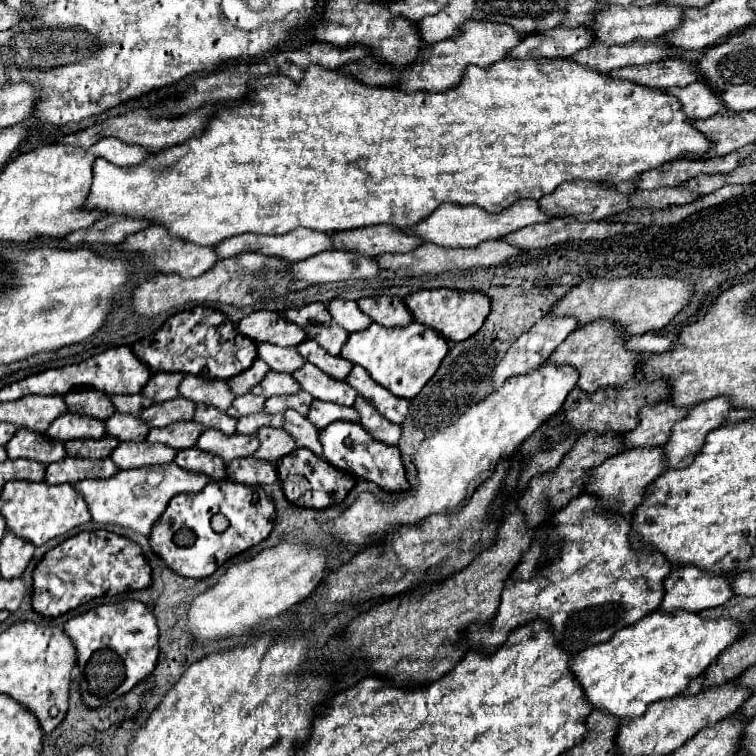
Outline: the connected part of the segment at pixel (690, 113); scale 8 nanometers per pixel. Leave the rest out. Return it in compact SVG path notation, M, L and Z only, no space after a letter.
M695 81L687 87L669 87L665 93L673 95L681 103L683 113L691 121L707 119L719 113L719 97L715 97L715 91L707 89L703 81Z

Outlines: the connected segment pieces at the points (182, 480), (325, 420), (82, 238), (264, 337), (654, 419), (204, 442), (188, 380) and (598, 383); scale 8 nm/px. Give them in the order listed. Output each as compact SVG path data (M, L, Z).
M167 463L167 465L119 471L109 479L79 481L75 483L75 491L85 499L91 513L91 521L121 525L141 535L149 535L153 523L161 517L171 497L179 493L199 493L207 483L209 483L207 477L199 477L199 473L187 473L185 469L179 469L179 465Z
M313 399L307 419L317 429L325 429L329 423L335 423L335 421L351 421L351 423L359 421L359 417L355 417L355 409L353 407L325 403L325 401L319 401L319 399Z
M103 215L95 225L73 231L65 237L67 243L121 243L127 235L145 229L149 223L143 219L131 219L125 215Z
M255 311L241 319L239 333L255 343L273 343L279 347L297 347L307 339L305 331L275 311Z
M663 401L657 405L647 405L639 413L639 423L633 431L623 435L625 449L635 447L659 447L667 443L671 425L681 421L689 409L675 407L671 401Z
M209 429L201 433L195 447L215 453L225 463L231 463L233 459L239 459L239 457L251 457L255 449L259 447L259 439L255 435L237 435L237 433L227 437L225 433L219 433L217 429Z
M195 375L183 377L179 385L179 395L193 403L213 405L221 411L227 411L227 407L231 407L231 401L235 399L235 395L227 389L227 381L207 381Z
M593 321L581 329L575 329L557 349L551 353L547 363L553 365L571 365L577 373L577 387L585 393L595 393L605 387L623 387L637 377L637 363L643 359L643 353L627 351L623 333L619 327L609 321Z

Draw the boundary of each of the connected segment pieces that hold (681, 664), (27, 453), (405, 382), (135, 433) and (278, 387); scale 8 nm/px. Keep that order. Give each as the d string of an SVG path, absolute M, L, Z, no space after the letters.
M653 611L641 621L619 629L611 641L575 653L569 669L591 707L629 721L641 717L651 703L683 693L689 681L699 677L737 637L739 625L735 621L703 621L697 613L667 617Z
M19 429L13 439L7 443L9 459L33 459L39 463L55 463L65 457L63 443L51 441L43 433L31 433L27 429Z
M415 321L399 329L387 329L383 325L371 323L367 329L349 335L347 343L341 349L341 357L351 361L353 365L361 365L379 385L389 389L393 395L411 399L435 375L443 357L447 355L447 349L449 345L447 341L443 341L443 337L439 337L439 333Z
M115 413L105 421L105 435L115 437L119 441L145 441L149 427L139 421L139 417L127 417L123 413Z
M269 371L265 375L265 379L251 389L255 395L263 395L263 397L273 397L273 395L291 395L299 391L297 381L293 381L293 377L289 377L287 373L277 373L277 371Z

